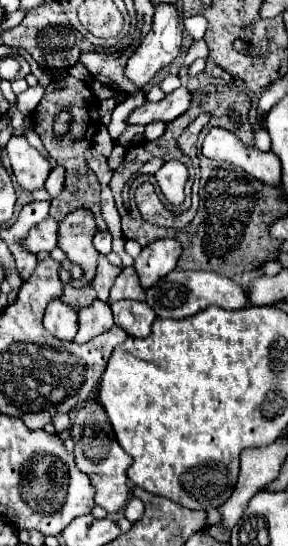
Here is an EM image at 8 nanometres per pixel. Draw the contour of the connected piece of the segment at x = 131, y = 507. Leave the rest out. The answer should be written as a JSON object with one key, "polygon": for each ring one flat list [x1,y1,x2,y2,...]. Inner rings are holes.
{"polygon":[[131,498,125,506,125,518,137,522,141,516,143,516,143,502,139,498]]}

